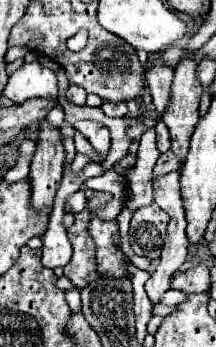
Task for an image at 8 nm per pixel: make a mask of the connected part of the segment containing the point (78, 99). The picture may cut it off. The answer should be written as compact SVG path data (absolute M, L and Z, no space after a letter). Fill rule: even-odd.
M68 84L68 88L66 88L66 98L68 98L72 104L82 106L82 104L86 104L86 90L80 88L80 86L76 86L76 84Z

